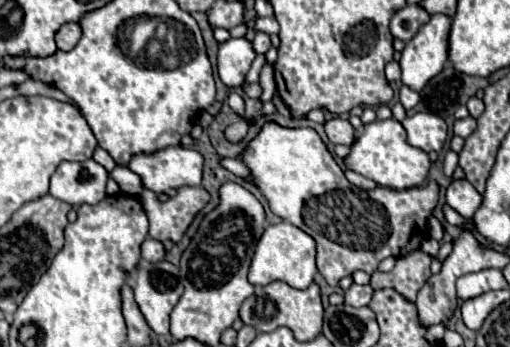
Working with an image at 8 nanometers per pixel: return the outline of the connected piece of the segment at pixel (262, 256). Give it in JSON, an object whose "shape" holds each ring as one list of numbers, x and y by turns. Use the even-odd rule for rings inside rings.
{"shape":[[280,221,276,225,268,225,266,231,262,233,256,253,250,263,248,271,248,281,252,285,268,285,272,281,284,281,290,287,296,289,306,289,310,283,314,283,314,275,318,273,316,269,316,243,310,235,306,235,302,229,294,227,292,223]]}

